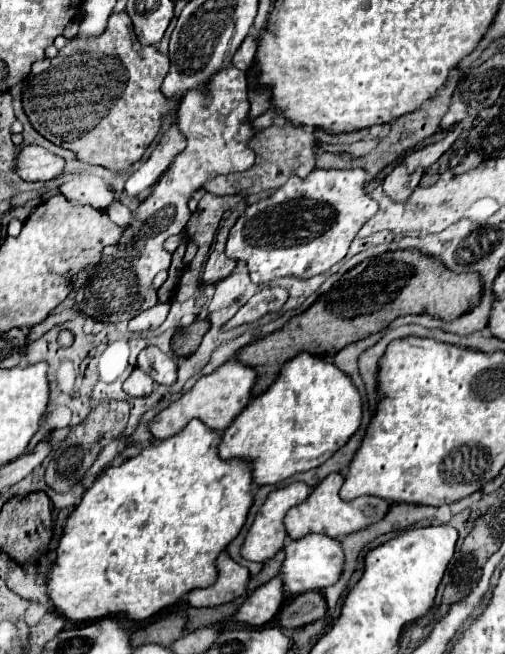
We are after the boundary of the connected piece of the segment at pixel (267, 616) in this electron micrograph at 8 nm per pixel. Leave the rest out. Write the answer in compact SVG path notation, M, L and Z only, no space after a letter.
M275 577L269 583L257 587L247 597L247 601L235 611L235 619L245 625L263 627L279 611L283 599L285 599L285 591L283 591L281 577Z

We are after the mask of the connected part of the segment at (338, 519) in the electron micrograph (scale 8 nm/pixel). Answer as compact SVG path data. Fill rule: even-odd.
M331 473L313 489L313 493L303 503L295 505L295 509L289 509L289 513L285 515L285 521L283 521L289 539L301 539L309 533L323 533L327 537L341 539L353 531L369 527L369 525L381 521L381 517L385 517L389 503L385 503L379 497L359 497L355 501L345 503L339 497L341 485L343 485L343 477L339 473Z

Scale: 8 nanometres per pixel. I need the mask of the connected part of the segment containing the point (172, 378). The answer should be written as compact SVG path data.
M147 347L139 353L137 367L147 371L157 383L173 385L177 381L177 365L171 357L167 357L157 347Z

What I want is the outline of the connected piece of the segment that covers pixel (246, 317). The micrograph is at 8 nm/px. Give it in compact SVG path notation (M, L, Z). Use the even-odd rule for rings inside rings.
M267 287L267 289L261 289L259 293L255 293L237 311L237 315L227 323L227 329L233 329L233 327L245 325L245 323L253 323L253 321L261 319L267 313L279 311L285 301L287 301L287 289L283 289L283 287Z

